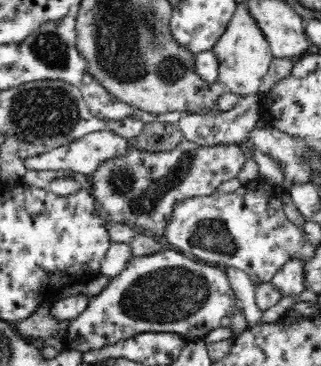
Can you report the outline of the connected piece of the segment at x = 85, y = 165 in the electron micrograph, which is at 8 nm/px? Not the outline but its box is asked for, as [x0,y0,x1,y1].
[26,131,129,174]

